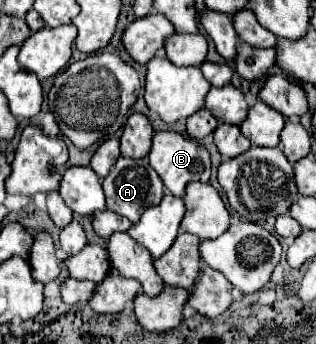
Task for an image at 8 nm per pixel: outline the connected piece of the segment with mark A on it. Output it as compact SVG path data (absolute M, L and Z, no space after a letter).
M119 157L119 161L111 169L111 173L103 179L103 191L105 191L105 197L107 197L107 209L127 217L131 223L137 223L141 213L147 207L159 205L159 185L161 185L161 199L163 199L163 183L159 181L159 175L153 171L153 167L149 165L147 157L143 157L143 159Z

